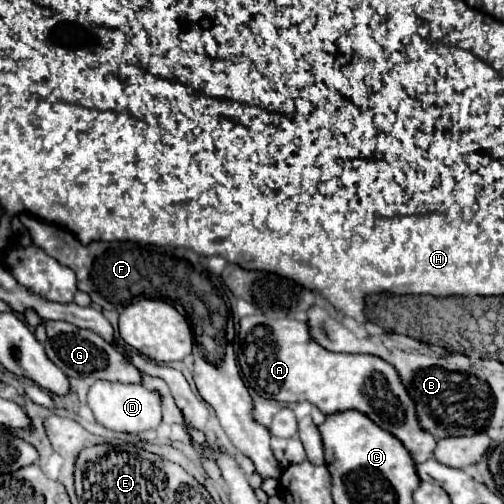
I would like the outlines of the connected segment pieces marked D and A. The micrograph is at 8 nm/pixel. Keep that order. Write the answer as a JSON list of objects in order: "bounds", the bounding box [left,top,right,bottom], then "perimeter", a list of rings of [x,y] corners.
[{"bounds":[88,380,162,434],"perimeter":[[[96,380],[88,392],[88,406],[92,408],[96,420],[114,432],[138,434],[146,430],[154,430],[162,422],[162,396],[160,392],[148,390],[142,384],[120,384]]]},{"bounds":[236,314,434,464],"perimeter":[[[264,314],[240,320],[236,354],[246,384],[262,398],[274,398],[284,404],[306,400],[326,416],[358,410],[374,424],[394,434],[408,448],[416,464],[434,456],[434,436],[420,430],[412,398],[402,386],[394,366],[382,358],[370,354],[328,352],[310,338],[306,322],[288,318],[274,320]]]}]

